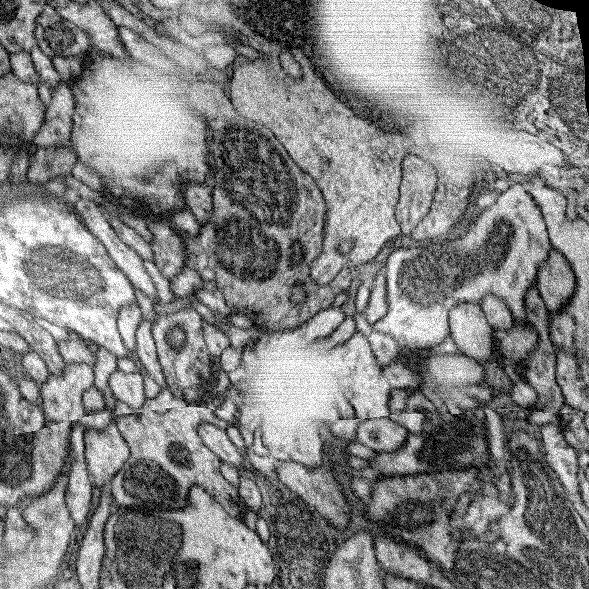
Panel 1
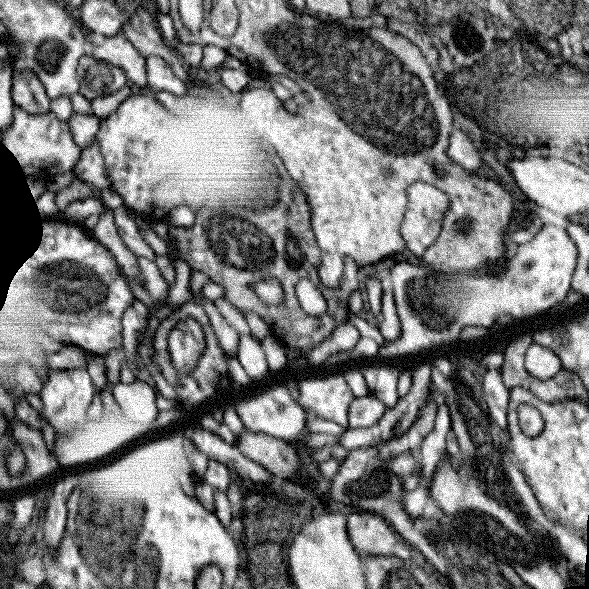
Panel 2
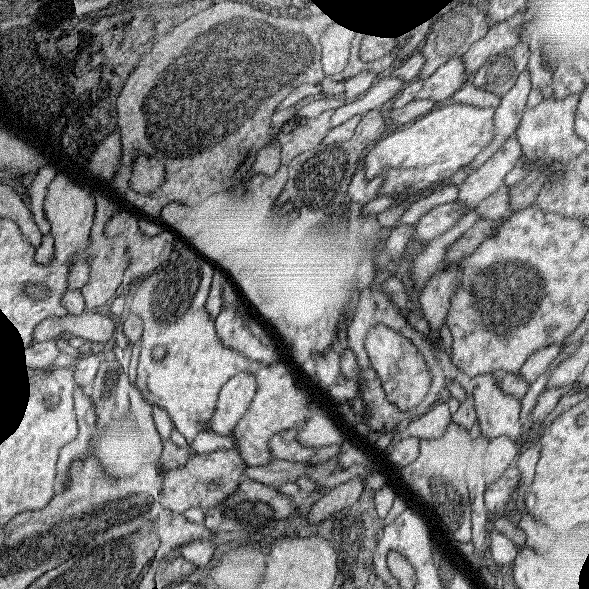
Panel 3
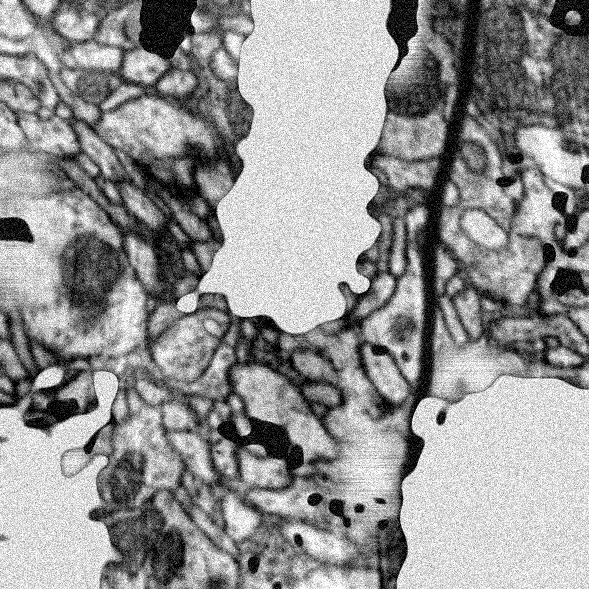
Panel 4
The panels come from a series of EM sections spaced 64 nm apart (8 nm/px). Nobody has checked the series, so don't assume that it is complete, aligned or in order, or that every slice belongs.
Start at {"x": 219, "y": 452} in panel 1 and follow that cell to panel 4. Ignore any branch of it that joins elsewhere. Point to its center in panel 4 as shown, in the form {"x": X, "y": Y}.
{"x": 176, "y": 419}

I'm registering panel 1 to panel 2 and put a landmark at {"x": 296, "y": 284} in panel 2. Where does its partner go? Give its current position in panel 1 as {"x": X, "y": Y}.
{"x": 290, "y": 282}

